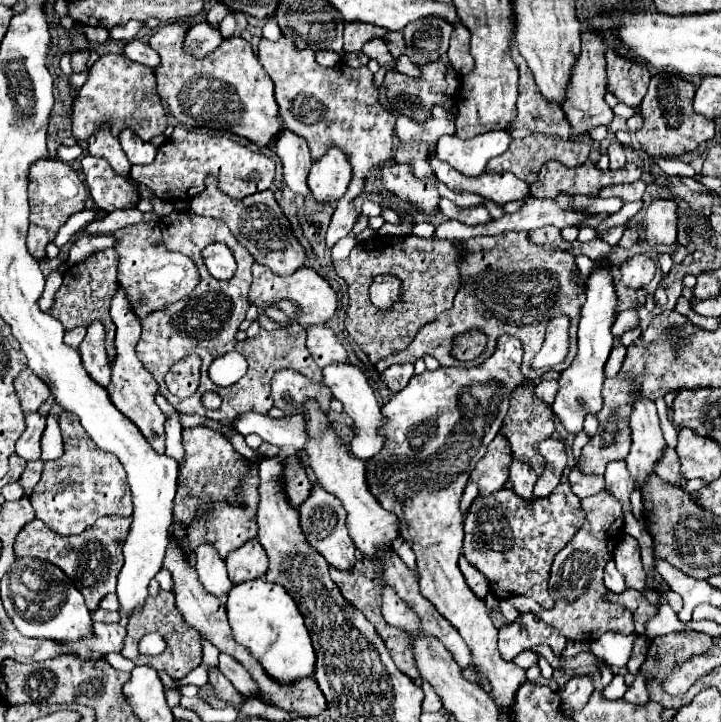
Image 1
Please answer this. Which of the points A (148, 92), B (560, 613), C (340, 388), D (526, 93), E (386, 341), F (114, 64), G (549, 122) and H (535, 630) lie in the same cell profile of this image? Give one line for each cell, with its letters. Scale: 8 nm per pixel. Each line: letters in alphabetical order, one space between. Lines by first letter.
A F
B
C
D G
E
H

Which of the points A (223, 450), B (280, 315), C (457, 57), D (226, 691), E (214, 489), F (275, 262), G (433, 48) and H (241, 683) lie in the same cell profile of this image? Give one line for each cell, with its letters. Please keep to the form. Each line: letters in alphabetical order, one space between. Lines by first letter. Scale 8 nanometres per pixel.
A E
B
C
D
F
G
H

